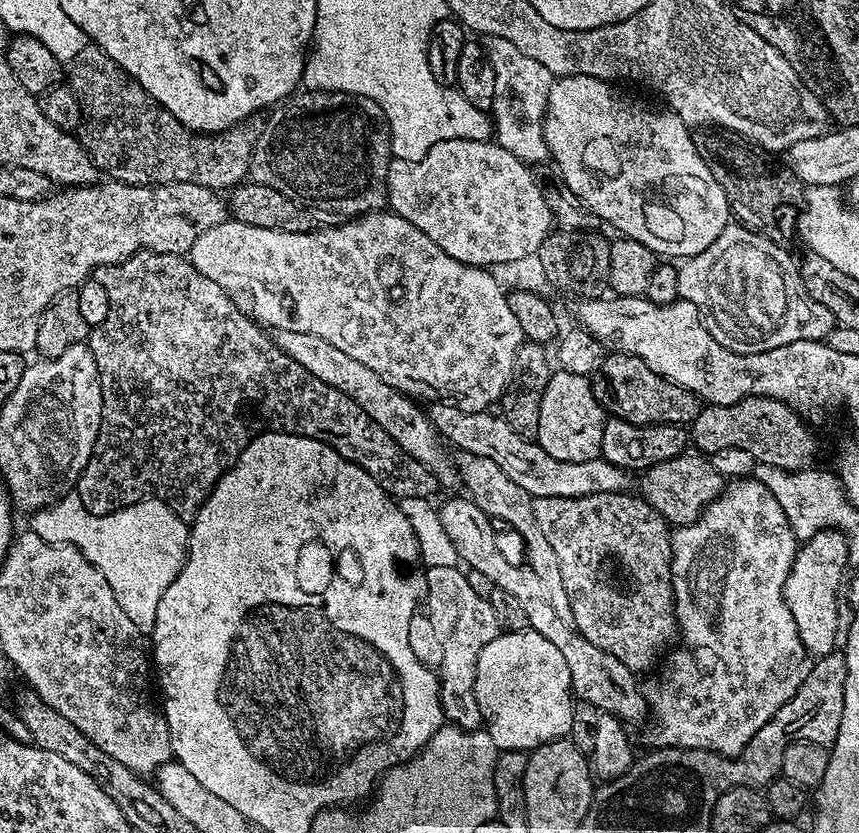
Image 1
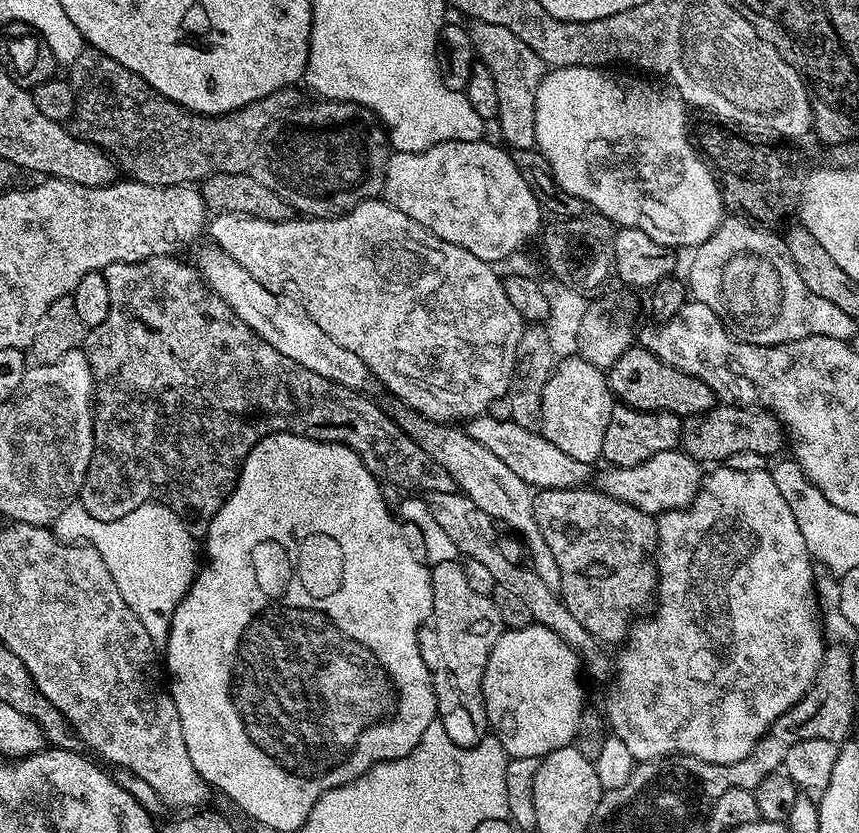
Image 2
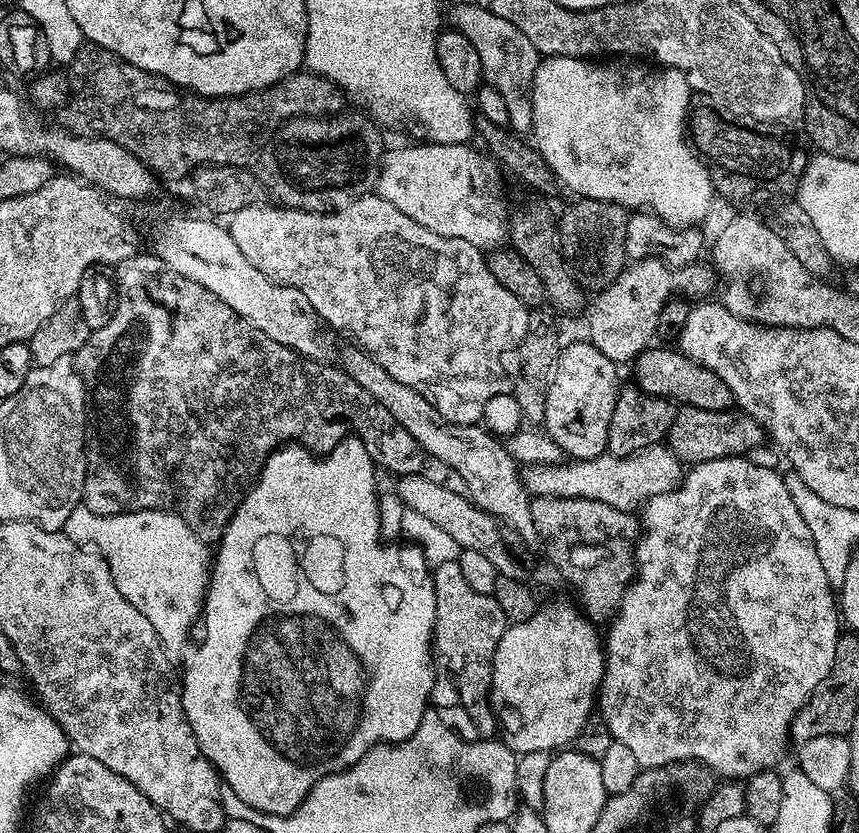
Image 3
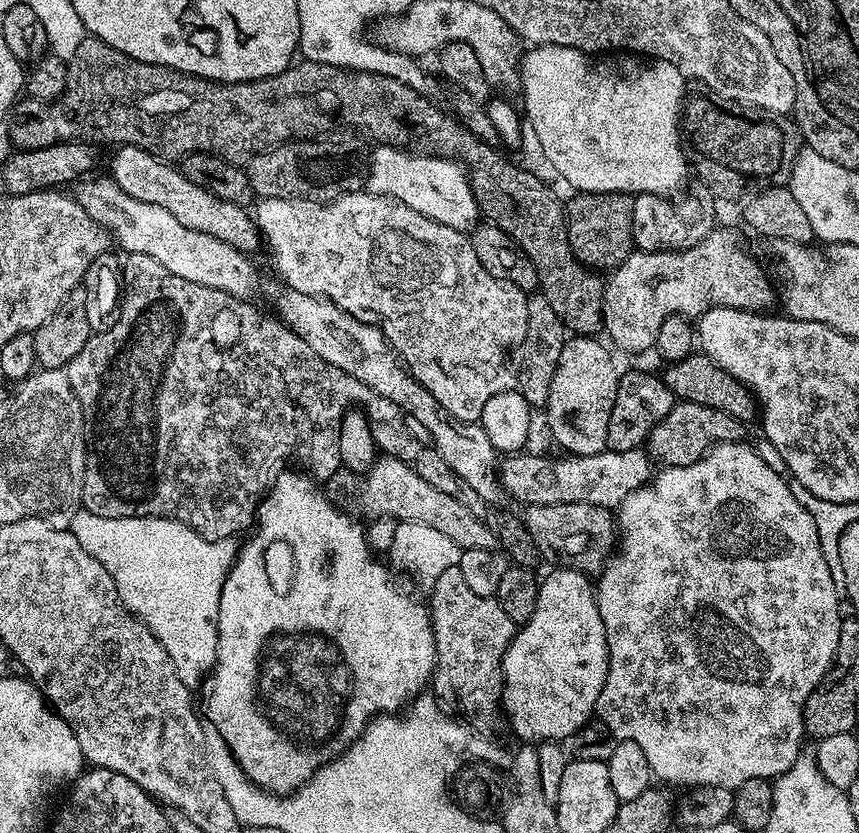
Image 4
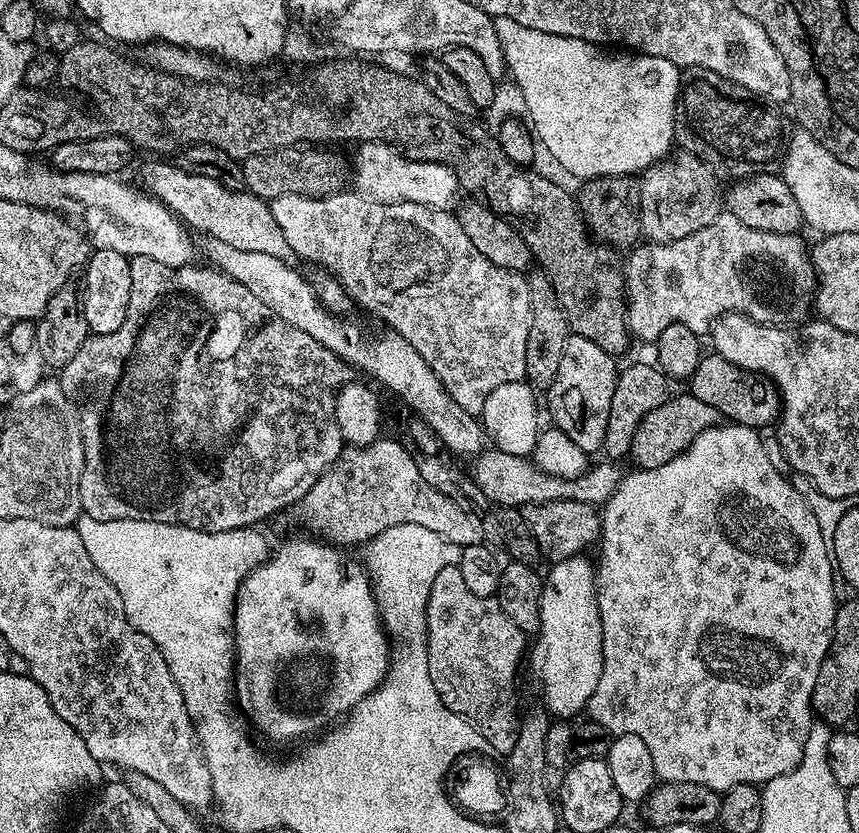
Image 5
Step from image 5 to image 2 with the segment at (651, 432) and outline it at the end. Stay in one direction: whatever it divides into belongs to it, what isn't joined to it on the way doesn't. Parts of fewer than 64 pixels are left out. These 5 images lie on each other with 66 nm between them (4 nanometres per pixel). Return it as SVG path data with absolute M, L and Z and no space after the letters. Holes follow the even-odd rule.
M721 403L697 416L687 417L680 430L680 448L694 459L707 462L727 462L731 455L754 451L769 458L786 444L786 433L780 419L766 408Z

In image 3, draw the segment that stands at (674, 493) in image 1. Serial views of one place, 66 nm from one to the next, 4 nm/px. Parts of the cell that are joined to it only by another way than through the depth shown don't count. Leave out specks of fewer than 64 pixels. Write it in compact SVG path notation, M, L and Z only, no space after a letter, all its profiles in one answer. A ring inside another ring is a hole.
M658 443L629 456L605 454L589 460L569 459L559 464L529 464L523 469L522 479L524 489L532 498L586 498L606 502L606 506L626 512L639 509L650 498L658 498L658 494L666 494L678 487L682 465L669 448Z

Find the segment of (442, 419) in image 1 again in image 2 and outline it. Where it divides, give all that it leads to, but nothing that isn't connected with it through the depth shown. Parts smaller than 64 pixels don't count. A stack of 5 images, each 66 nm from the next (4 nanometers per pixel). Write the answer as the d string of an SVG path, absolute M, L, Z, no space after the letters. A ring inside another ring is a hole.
M492 415L473 416L467 421L466 431L470 438L474 438L474 442L482 442L486 450L498 454L498 458L502 458L502 462L506 462L506 466L510 466L510 470L514 470L514 474L518 474L518 478L522 478L522 482L529 484L533 490L579 488L589 483L594 472L593 465L578 462L578 458L570 458L570 454L558 450L558 446L554 446L554 442L550 442L539 431L518 426L507 418L499 420Z

